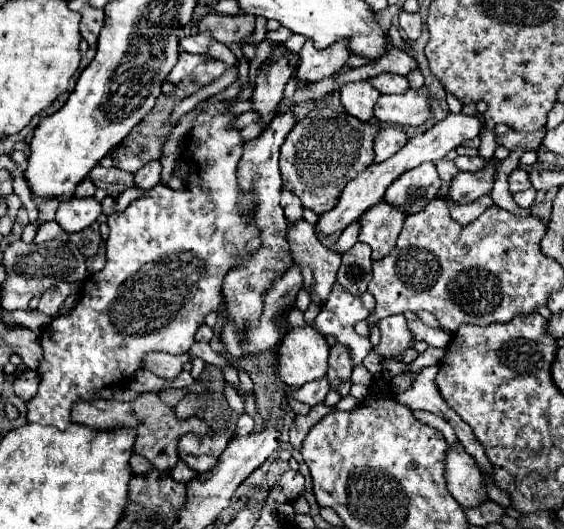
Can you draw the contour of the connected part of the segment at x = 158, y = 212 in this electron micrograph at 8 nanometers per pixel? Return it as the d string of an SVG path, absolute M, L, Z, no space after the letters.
M223 101L209 105L195 119L191 141L185 149L185 161L191 167L185 191L173 191L159 183L149 189L145 197L131 201L125 211L109 215L107 265L103 271L95 273L95 279L85 279L77 307L69 315L55 317L41 331L43 359L37 369L41 383L37 395L27 403L29 423L67 429L71 421L71 417L67 417L71 405L87 399L87 391L131 379L139 369L143 369L141 361L145 355L153 351L171 355L189 351L205 315L209 311L217 311L221 303L221 279L235 265L237 253L247 249L255 251L259 245L259 233L249 219L257 199L251 193L245 195L235 177L243 139L237 129L231 129L231 119L233 115L227 113L227 105Z

